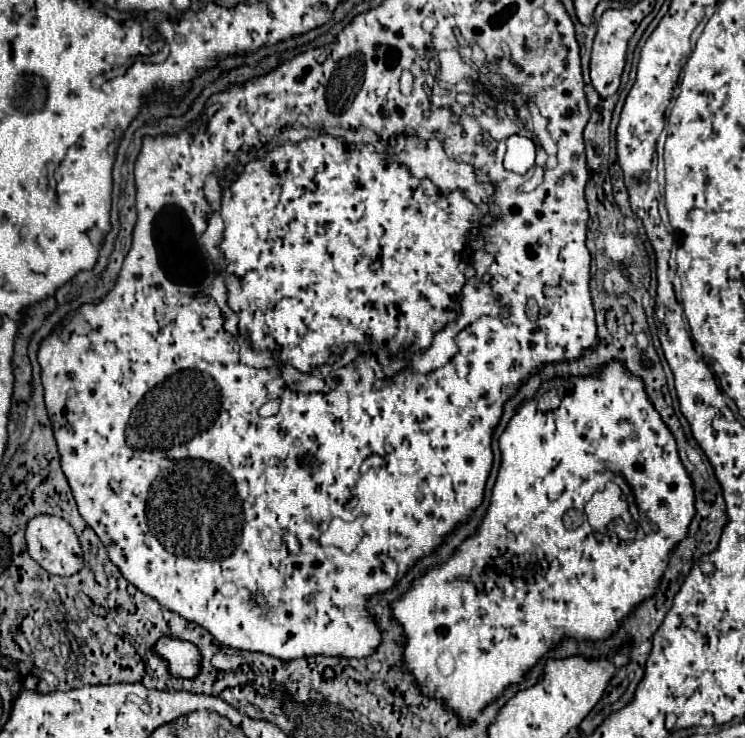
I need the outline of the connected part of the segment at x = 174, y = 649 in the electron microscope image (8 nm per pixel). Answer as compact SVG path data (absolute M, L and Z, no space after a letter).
M162 637L156 643L156 653L168 661L170 673L176 677L192 679L200 671L200 653L188 641Z

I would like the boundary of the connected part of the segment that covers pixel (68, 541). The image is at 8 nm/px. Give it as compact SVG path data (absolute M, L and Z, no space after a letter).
M54 515L34 517L26 527L26 543L28 543L30 557L50 575L70 577L70 575L76 575L84 567L84 555L82 555L78 535L70 527L70 523L66 523L62 517L54 517Z

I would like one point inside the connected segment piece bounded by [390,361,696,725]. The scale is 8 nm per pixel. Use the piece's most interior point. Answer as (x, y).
(463, 647)

